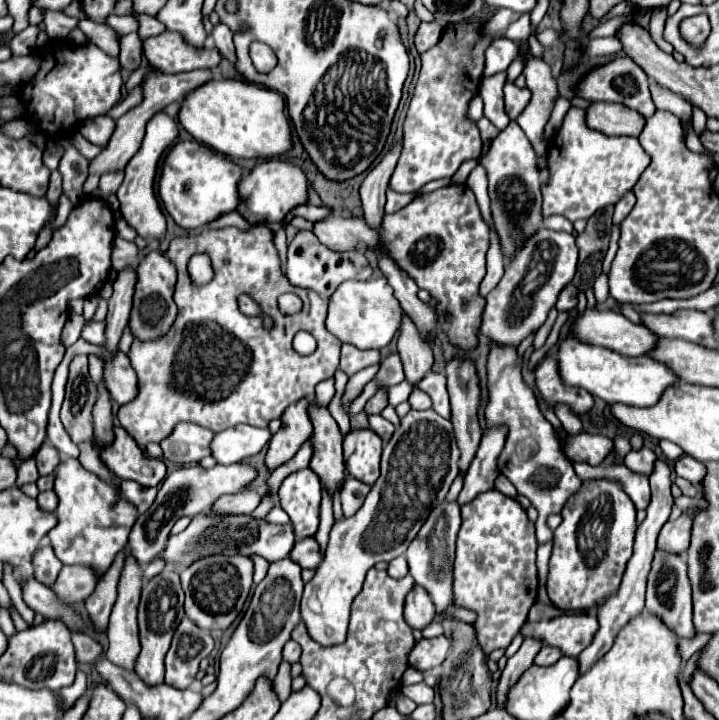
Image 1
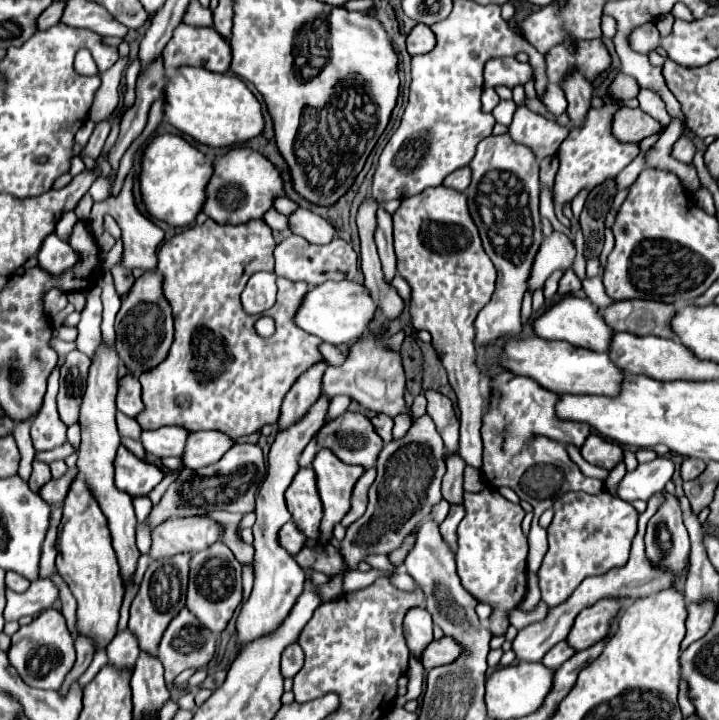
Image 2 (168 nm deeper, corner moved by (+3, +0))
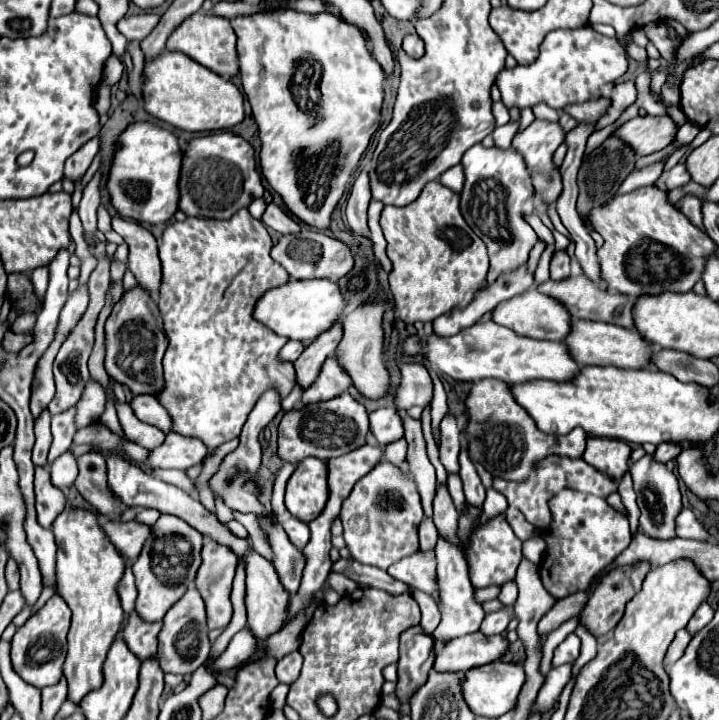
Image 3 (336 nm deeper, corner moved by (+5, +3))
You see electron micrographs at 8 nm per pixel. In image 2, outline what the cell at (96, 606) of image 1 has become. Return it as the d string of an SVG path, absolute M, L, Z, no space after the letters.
M77 635L77 637L75 637L75 649L77 649L77 661L75 661L73 669L67 673L67 677L65 677L65 681L63 681L61 689L59 689L59 695L61 695L61 697L65 697L65 695L69 693L71 685L85 673L85 669L89 667L91 659L93 659L93 655L95 655L93 641L89 641L89 639L83 637L83 635Z

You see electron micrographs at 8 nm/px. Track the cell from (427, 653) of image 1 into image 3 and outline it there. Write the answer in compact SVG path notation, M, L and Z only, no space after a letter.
M473 632L461 638L453 638L453 642L445 642L445 646L439 646L435 652L433 668L437 672L465 672L473 666L497 660L501 654L505 654L507 646L507 638Z

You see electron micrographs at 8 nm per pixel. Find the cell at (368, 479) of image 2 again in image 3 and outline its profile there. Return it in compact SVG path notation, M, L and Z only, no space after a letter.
M379 462L365 478L361 478L349 498L343 502L341 508L341 522L343 522L343 538L347 542L347 548L353 554L353 560L369 566L377 566L381 570L387 570L391 564L399 562L401 558L407 558L409 554L415 554L419 550L419 536L417 536L417 526L423 520L423 506L421 506L421 496L419 496L416 483L397 466L391 462Z

